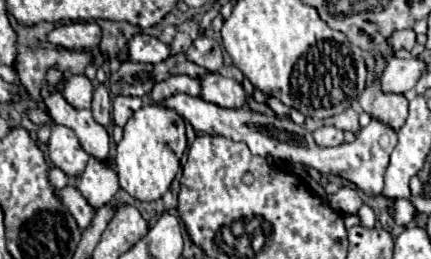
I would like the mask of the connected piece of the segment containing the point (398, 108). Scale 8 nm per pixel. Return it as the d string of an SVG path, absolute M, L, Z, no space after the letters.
M374 80L364 94L358 98L358 104L372 118L390 126L392 130L400 130L408 118L408 100L402 94L384 94L380 90L378 80Z

